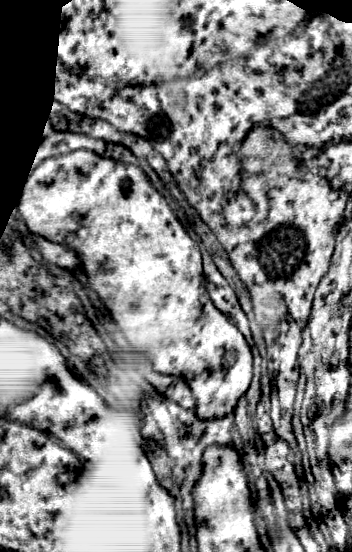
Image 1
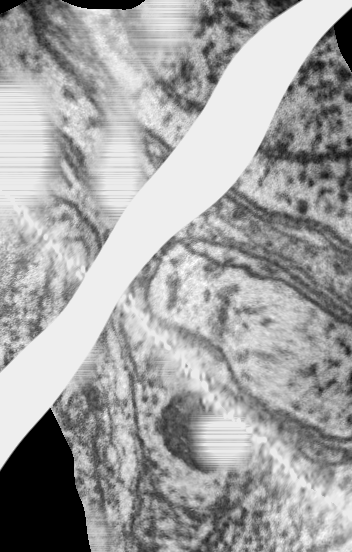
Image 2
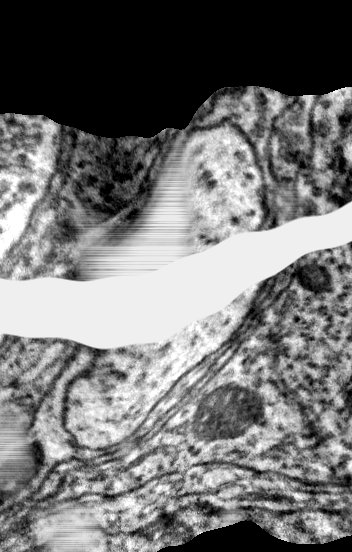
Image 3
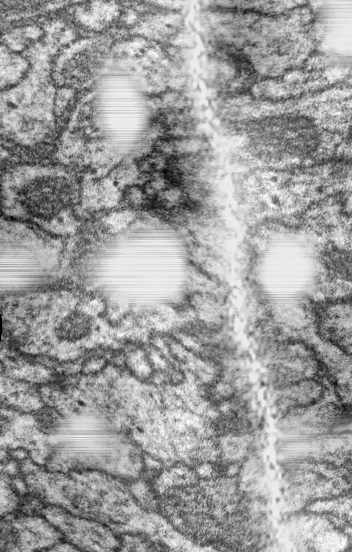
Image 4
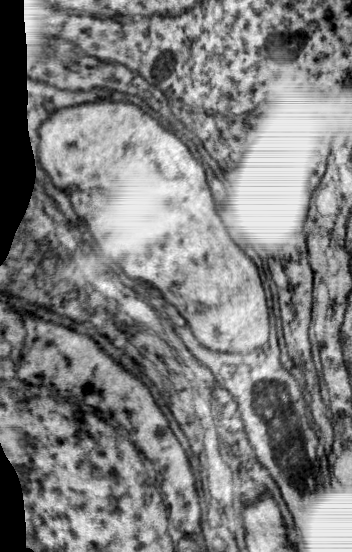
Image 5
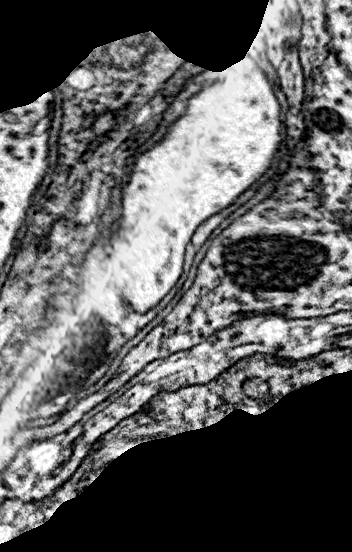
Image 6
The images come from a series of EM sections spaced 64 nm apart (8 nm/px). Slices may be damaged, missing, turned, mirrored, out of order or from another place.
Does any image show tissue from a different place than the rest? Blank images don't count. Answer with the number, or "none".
4

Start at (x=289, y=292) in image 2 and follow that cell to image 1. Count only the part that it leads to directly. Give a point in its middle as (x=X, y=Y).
(x=146, y=261)

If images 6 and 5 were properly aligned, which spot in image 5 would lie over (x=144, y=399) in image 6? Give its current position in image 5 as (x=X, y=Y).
(x=338, y=351)

